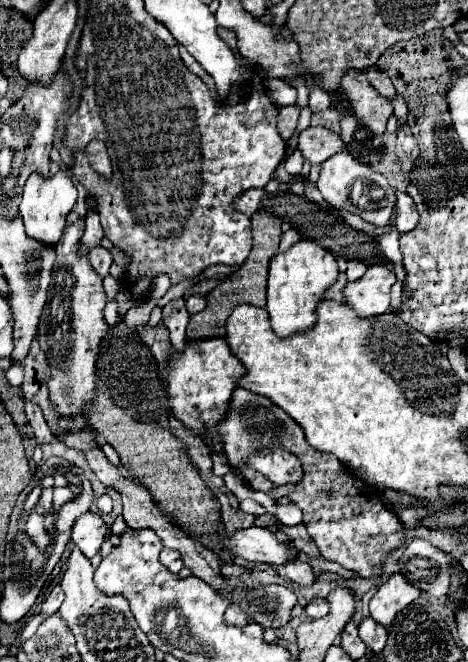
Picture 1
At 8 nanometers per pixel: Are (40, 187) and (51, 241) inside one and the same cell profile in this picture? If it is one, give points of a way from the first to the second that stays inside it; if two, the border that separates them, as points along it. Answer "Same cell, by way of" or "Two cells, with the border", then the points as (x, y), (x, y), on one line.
Same cell, by way of (52, 223)

